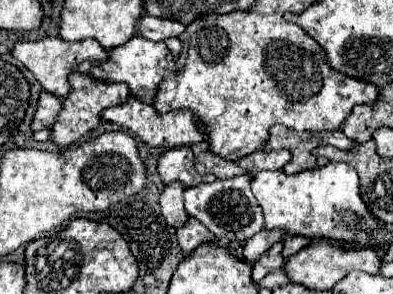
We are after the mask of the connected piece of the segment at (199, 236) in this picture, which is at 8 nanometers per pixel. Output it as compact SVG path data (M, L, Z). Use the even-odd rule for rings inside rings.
M188 218L184 226L176 230L176 238L180 242L182 252L190 254L196 246L200 246L202 242L210 242L214 236L200 222L196 222L196 218Z

